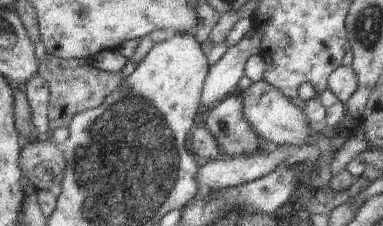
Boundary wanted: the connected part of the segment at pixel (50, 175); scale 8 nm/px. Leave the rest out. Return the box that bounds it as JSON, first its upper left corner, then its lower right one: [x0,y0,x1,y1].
[20,138,67,191]

